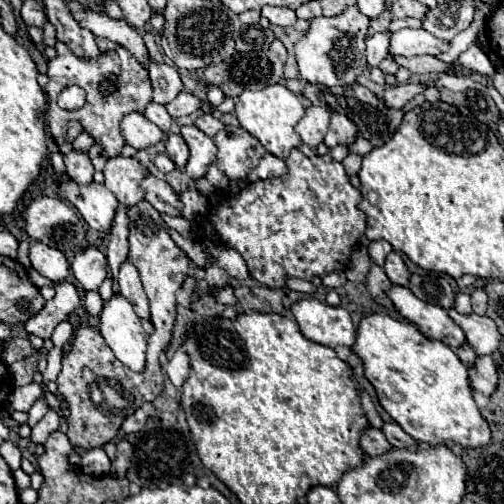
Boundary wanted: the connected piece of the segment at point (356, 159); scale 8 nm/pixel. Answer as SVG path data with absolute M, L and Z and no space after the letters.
M349 154L341 164L343 164L343 168L345 168L345 172L349 176L355 176L359 172L359 168L361 168L361 156L359 154Z

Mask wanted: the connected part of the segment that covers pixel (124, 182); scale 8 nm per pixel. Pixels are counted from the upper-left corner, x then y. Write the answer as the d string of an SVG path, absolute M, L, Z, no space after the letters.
M123 156L109 158L103 168L105 188L111 190L117 202L123 206L135 206L143 200L143 190L139 188L139 182L145 174L147 170L135 158Z

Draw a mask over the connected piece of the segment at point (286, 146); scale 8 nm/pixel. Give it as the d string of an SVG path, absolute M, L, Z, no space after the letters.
M285 84L265 86L255 92L245 90L235 100L235 114L237 114L241 128L245 128L251 136L255 136L263 144L263 148L277 158L287 158L291 148L297 148L301 144L301 136L295 132L293 126L303 118L305 108L299 96L295 96Z

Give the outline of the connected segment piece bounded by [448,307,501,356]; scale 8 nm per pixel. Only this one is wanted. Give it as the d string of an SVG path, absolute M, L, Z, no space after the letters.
M453 307L448 309L449 316L463 328L469 346L475 350L477 356L493 354L501 342L501 334L495 322L487 316L477 314L459 314Z

